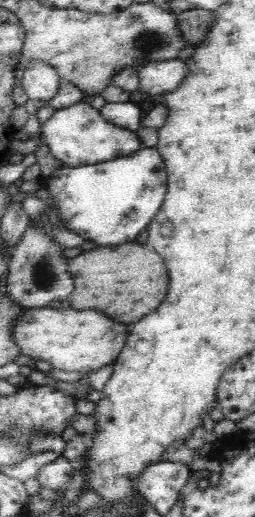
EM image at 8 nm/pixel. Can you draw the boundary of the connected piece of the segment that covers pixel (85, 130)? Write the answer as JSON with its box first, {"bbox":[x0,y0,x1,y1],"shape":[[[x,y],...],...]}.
{"bbox":[37,101,143,167],"shape":[[[89,101],[55,109],[52,115],[40,122],[37,134],[56,161],[69,167],[114,160],[120,156],[128,156],[143,146],[135,132],[104,120],[100,111],[91,106]]]}

